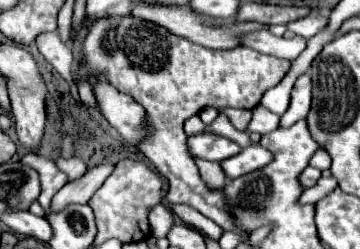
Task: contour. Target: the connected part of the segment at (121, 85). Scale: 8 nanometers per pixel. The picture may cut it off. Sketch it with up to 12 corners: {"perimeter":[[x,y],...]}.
{"perimeter":[[136,17],[93,23],[72,75],[144,107],[138,149],[168,189],[236,229],[184,121],[254,109],[292,63],[206,49]]}

